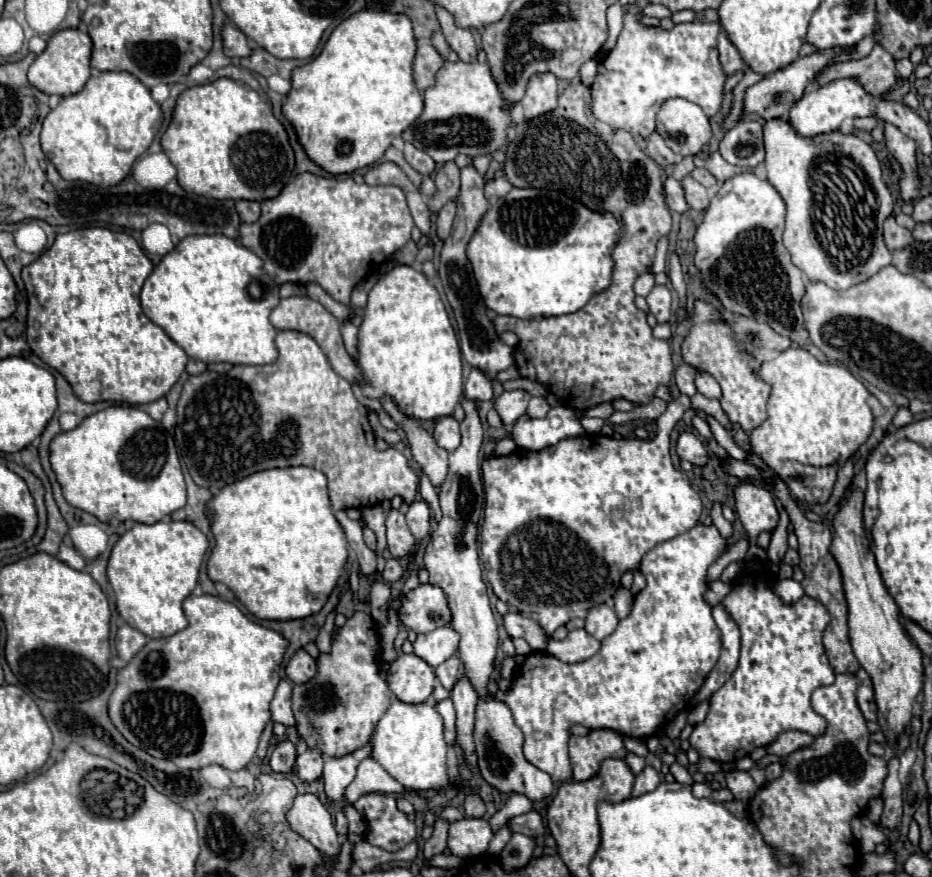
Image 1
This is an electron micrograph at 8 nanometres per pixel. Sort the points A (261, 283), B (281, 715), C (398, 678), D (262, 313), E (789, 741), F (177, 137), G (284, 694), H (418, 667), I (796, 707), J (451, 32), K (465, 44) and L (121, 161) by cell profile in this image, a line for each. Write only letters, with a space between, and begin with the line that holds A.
A D
B G
C H
E
F
I
J K
L

